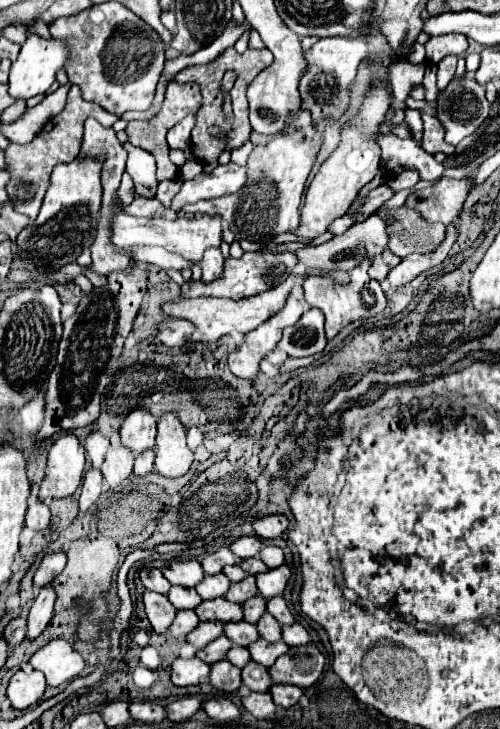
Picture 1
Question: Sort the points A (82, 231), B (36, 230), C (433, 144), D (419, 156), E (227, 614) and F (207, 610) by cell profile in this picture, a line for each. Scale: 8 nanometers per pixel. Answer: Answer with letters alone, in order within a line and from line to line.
A B
C
D
E F

